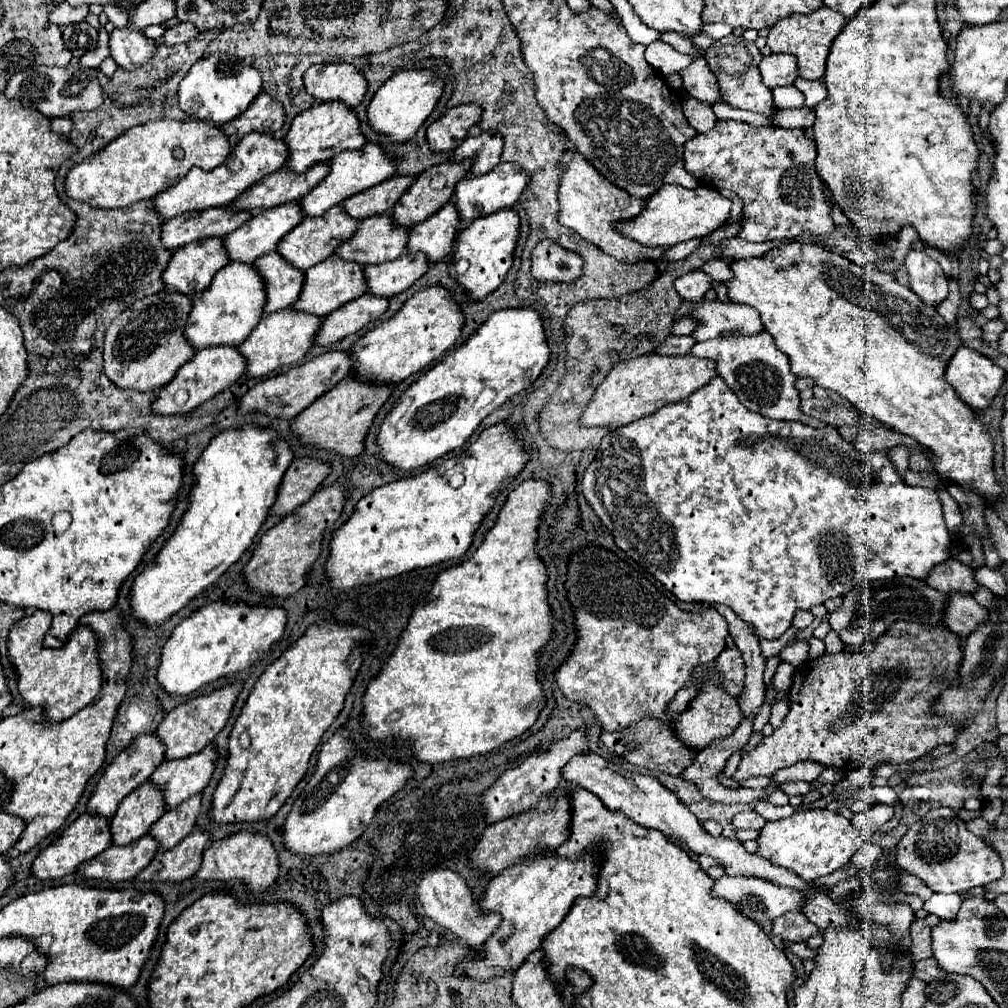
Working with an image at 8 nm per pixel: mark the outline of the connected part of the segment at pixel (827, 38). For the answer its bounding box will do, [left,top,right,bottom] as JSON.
[768,7,846,79]

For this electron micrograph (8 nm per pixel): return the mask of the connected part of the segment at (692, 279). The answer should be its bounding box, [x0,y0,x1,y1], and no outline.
[674,271,712,301]

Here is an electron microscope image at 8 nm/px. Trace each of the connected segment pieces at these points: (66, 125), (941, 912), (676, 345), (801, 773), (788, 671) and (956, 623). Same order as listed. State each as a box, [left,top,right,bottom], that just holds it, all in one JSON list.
[[50,117,72,135],[924,893,962,919],[654,335,696,355],[772,765,824,783],[772,661,794,691],[944,593,988,637]]

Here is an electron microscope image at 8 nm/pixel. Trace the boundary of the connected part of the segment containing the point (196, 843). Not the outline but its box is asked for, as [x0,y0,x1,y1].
[136,829,208,883]

